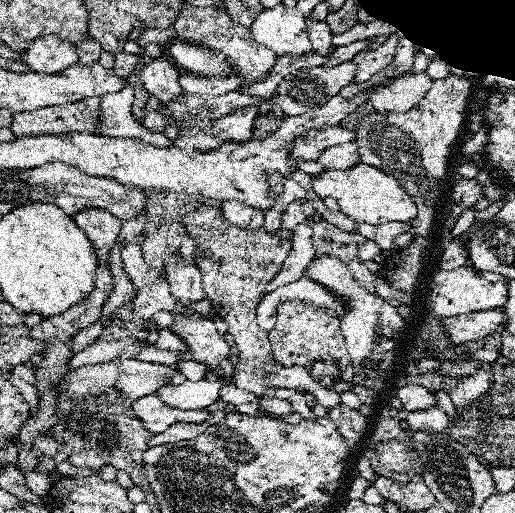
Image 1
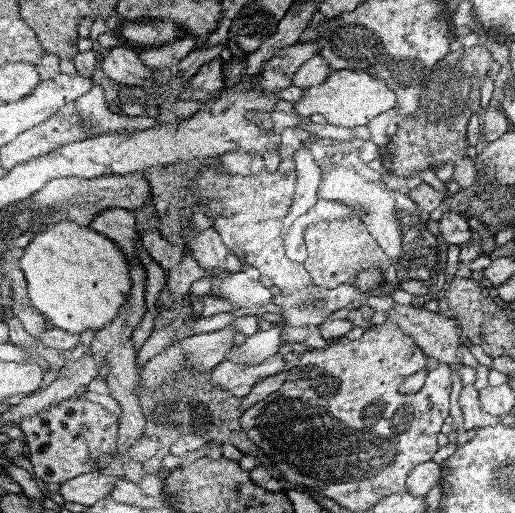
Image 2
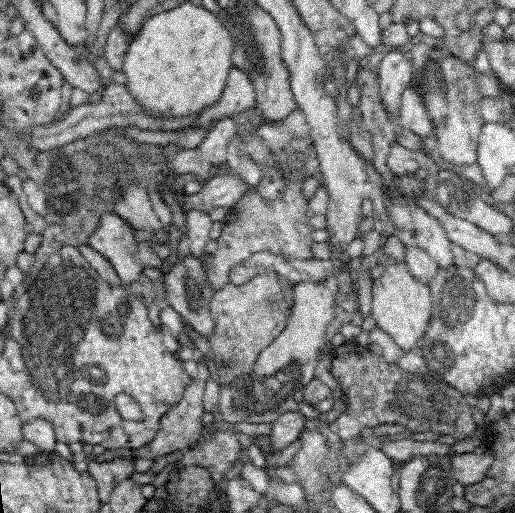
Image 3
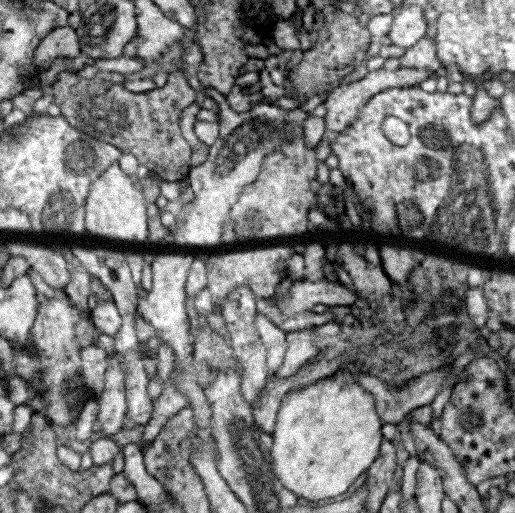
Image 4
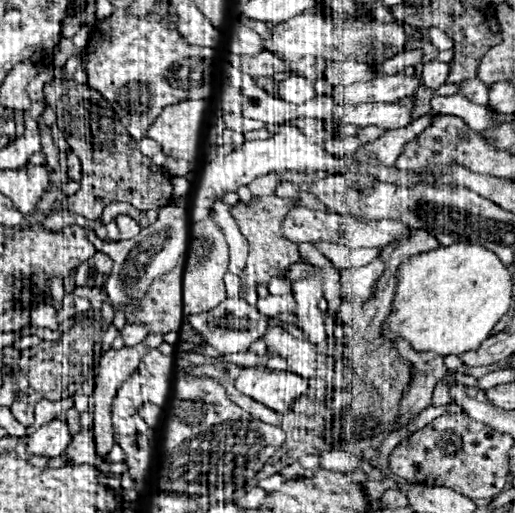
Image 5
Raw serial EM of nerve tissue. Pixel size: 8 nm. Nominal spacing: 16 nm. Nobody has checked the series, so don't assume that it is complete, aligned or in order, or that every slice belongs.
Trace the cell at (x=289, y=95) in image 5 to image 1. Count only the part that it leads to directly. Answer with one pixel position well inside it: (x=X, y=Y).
(x=237, y=126)

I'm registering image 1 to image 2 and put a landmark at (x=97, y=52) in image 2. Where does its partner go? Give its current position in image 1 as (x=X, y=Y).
(x=140, y=58)

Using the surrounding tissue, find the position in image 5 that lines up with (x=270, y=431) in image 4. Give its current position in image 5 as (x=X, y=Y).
(x=437, y=245)

